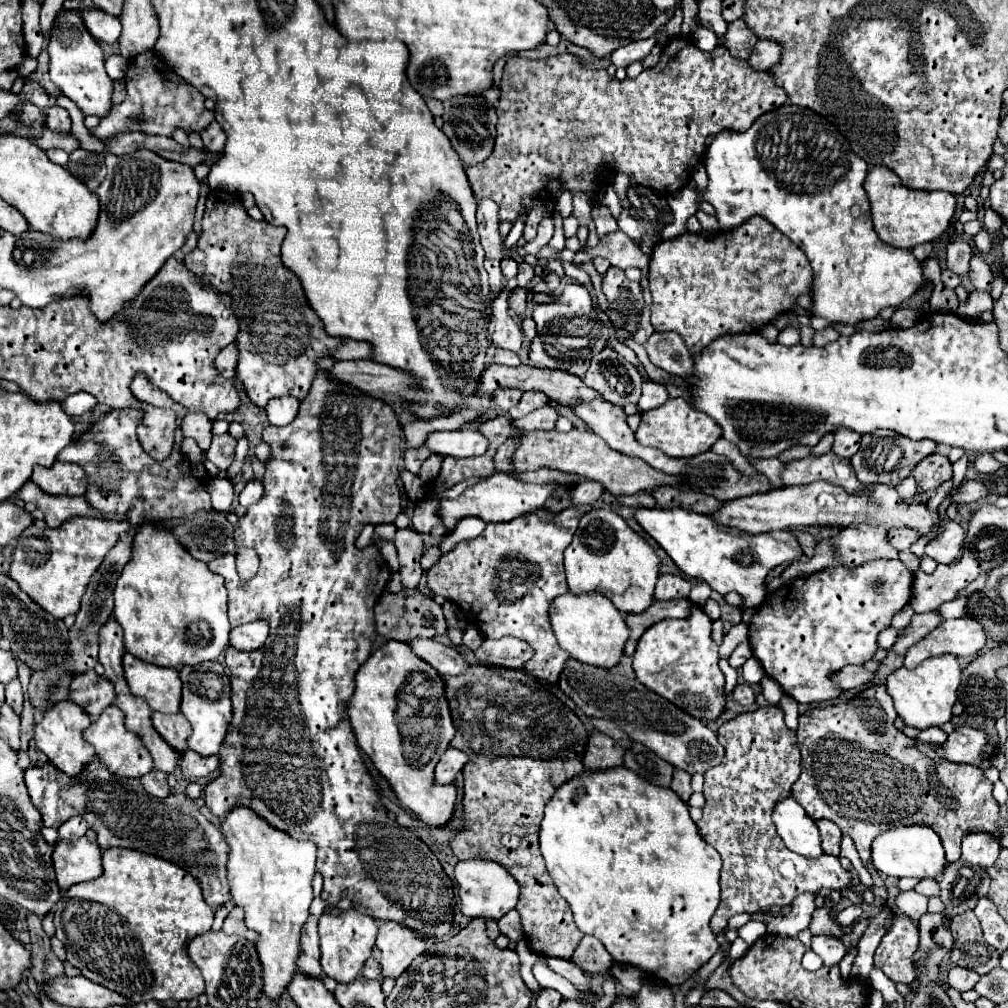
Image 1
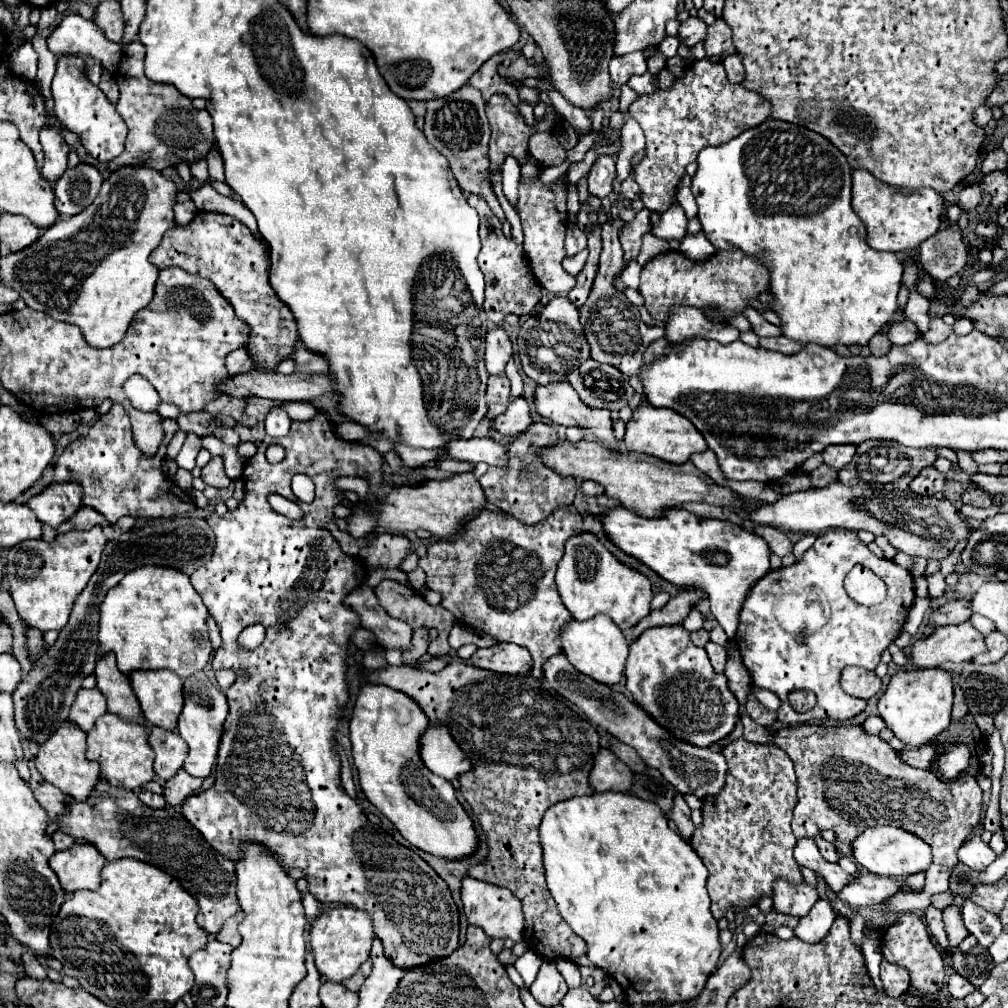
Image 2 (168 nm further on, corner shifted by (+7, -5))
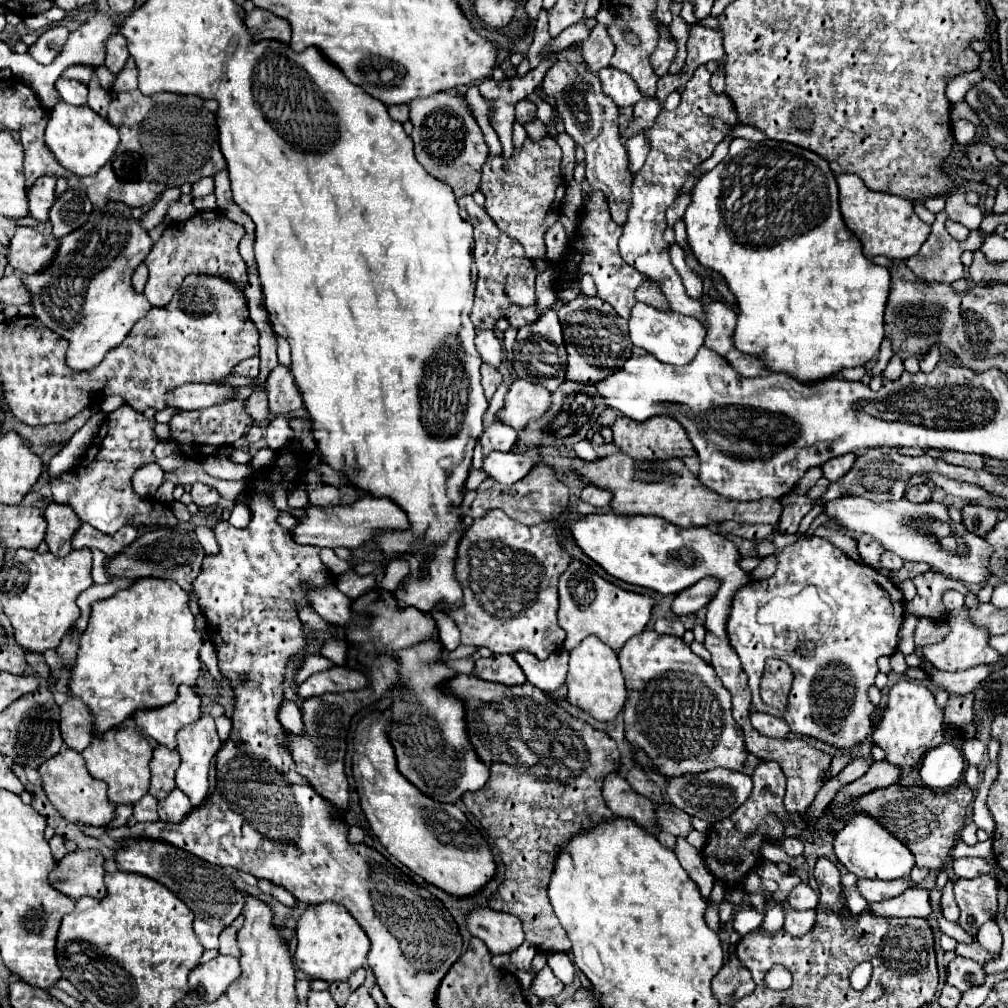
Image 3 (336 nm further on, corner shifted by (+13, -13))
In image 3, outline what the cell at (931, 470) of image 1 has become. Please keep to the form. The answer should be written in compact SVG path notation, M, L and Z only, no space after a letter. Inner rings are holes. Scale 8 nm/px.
M918 484L918 486L910 486L910 488L906 490L906 496L904 496L904 498L906 498L908 502L928 502L930 496L932 496L930 486L928 486L928 484Z

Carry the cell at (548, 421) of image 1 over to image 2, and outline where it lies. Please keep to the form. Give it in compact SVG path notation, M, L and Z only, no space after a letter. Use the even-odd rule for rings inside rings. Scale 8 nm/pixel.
M544 422L530 424L530 428L524 434L520 434L514 442L508 444L508 456L510 456L508 466L504 466L504 468L490 466L488 472L480 478L480 486L484 486L486 500L492 506L512 514L514 518L518 518L522 522L528 522L528 524L542 522L552 514L554 508L572 504L572 500L578 492L578 482L572 476L560 476L560 474L552 472L540 460L540 450L550 448L552 444L558 444L558 434L556 434L554 426L544 424Z

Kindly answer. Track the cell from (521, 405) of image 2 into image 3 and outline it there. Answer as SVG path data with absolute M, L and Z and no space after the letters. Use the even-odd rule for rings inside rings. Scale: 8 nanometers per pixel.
M498 420L494 424L490 424L480 436L480 444L484 448L484 454L490 454L494 450L510 452L512 446L516 444L516 440L518 440L516 430L504 422L498 422Z

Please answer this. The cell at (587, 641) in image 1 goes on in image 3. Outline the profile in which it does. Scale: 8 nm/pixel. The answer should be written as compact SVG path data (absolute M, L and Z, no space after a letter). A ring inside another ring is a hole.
M588 636L574 650L570 650L568 656L570 656L568 676L566 676L568 702L572 706L588 712L596 720L602 720L602 722L614 720L626 702L624 676L620 672L616 652L608 644L598 640L598 636Z

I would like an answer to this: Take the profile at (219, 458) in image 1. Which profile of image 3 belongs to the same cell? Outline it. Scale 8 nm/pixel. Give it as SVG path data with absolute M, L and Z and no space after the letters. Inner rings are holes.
M200 482L192 484L190 494L192 494L192 502L196 502L200 508L202 508L202 506L206 506L206 508L216 506L218 500L220 500L220 494L218 494L216 488L210 488L210 486L200 484Z

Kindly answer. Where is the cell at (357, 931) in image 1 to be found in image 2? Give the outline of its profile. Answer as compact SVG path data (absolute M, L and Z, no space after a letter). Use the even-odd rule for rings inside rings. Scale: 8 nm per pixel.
M334 906L320 912L320 916L310 926L310 948L318 972L330 982L342 982L350 978L360 968L360 964L368 960L374 938L376 934L372 928L372 918L368 918L368 912L360 908Z

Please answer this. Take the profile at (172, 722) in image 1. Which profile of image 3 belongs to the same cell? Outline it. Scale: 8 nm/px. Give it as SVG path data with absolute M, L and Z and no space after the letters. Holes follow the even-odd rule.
M160 744L154 748L154 756L150 762L150 768L152 768L150 794L152 796L162 800L176 788L174 774L178 770L178 764L180 764L180 756L176 750L170 750Z

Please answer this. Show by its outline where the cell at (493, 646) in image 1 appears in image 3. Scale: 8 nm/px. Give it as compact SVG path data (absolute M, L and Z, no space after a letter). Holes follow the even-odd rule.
M494 654L490 658L476 660L474 676L488 682L506 684L506 686L516 686L516 684L526 682L522 668L510 654Z

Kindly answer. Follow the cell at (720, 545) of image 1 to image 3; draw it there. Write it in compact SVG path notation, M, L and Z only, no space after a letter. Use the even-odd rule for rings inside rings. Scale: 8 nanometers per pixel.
M610 510L582 516L574 522L572 534L576 544L610 576L660 594L676 594L710 576L720 580L720 588L708 604L704 626L714 636L726 638L726 620L732 598L752 580L752 576L740 568L742 556L736 544L726 536L712 532L706 526L678 528L674 524L666 524L666 520L658 520L656 516L634 516L634 520L622 520L622 516L614 516Z

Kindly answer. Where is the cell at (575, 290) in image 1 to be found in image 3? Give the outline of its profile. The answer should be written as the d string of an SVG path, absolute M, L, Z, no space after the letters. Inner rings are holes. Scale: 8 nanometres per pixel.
M546 310L534 324L530 324L530 330L554 344L564 344L562 338L562 324L558 320L558 314L554 310Z

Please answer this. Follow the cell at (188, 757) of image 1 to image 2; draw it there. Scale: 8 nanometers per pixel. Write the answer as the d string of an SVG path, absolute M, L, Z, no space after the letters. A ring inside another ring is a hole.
M178 770L178 774L164 784L162 796L164 796L164 800L166 800L168 806L178 806L188 796L192 796L194 792L198 792L200 786L202 786L202 780L200 778L194 778L188 772Z

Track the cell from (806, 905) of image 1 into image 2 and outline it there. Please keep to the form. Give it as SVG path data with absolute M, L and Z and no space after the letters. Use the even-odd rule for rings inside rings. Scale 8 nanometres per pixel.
M774 880L772 882L772 902L774 910L802 918L818 900L816 888L808 886L806 882L800 884L788 884L786 880Z

